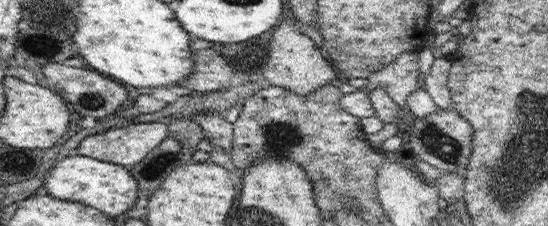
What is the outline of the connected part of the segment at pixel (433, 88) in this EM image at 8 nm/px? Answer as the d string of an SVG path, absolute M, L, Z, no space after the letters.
M437 56L429 74L425 74L423 88L429 92L431 98L436 102L438 110L448 110L453 107L451 94L448 88L448 74L451 61L445 56Z

